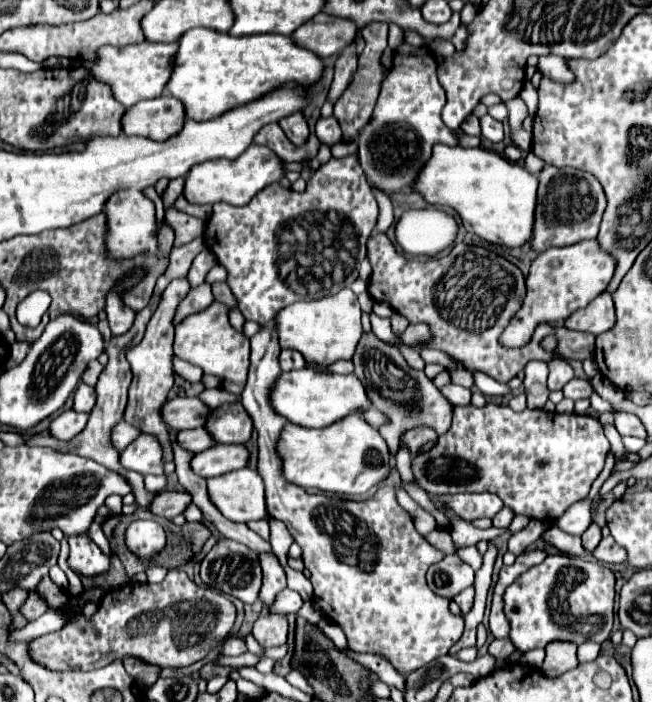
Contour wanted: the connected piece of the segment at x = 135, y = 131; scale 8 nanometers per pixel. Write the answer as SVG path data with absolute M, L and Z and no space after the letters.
M159 96L153 100L143 100L131 106L123 118L123 134L145 136L151 140L167 140L175 136L185 120L183 104L171 96Z

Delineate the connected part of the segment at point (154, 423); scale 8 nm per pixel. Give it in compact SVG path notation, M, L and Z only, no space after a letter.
M187 278L171 280L171 284L163 290L159 306L147 324L145 338L141 340L141 344L137 344L127 354L127 360L129 360L131 370L133 370L133 382L129 386L129 402L127 402L123 420L135 424L135 428L139 428L141 434L151 434L159 440L159 444L163 448L163 462L173 460L173 448L171 448L171 440L169 440L169 430L167 430L167 426L163 426L163 420L159 418L159 406L167 400L167 394L175 382L175 368L173 368L175 322L173 320L177 314L177 306L181 304L181 300L189 292L189 288L191 288L191 284Z

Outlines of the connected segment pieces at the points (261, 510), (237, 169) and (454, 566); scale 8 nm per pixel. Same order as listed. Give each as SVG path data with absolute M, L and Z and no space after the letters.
M241 468L217 478L207 478L211 502L233 522L261 520L267 516L263 480L255 470Z
M251 144L249 150L245 150L235 160L207 160L201 164L195 164L187 176L183 186L183 198L189 204L215 204L215 202L227 202L233 206L245 206L249 198L253 198L261 188L265 188L271 182L277 182L283 176L281 170L281 158L275 156L269 148Z
M457 554L445 556L441 562L429 568L427 584L435 594L453 598L473 584L473 568L467 566Z

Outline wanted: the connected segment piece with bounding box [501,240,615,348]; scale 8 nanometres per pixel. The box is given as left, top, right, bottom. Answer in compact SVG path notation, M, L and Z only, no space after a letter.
M595 240L579 242L565 248L549 248L541 252L531 264L527 276L527 296L523 300L523 306L505 328L501 344L507 348L519 348L529 342L539 322L561 324L575 310L587 306L595 296L599 296L607 288L613 270L615 260L609 254L603 254L603 250L599 250L599 244Z

